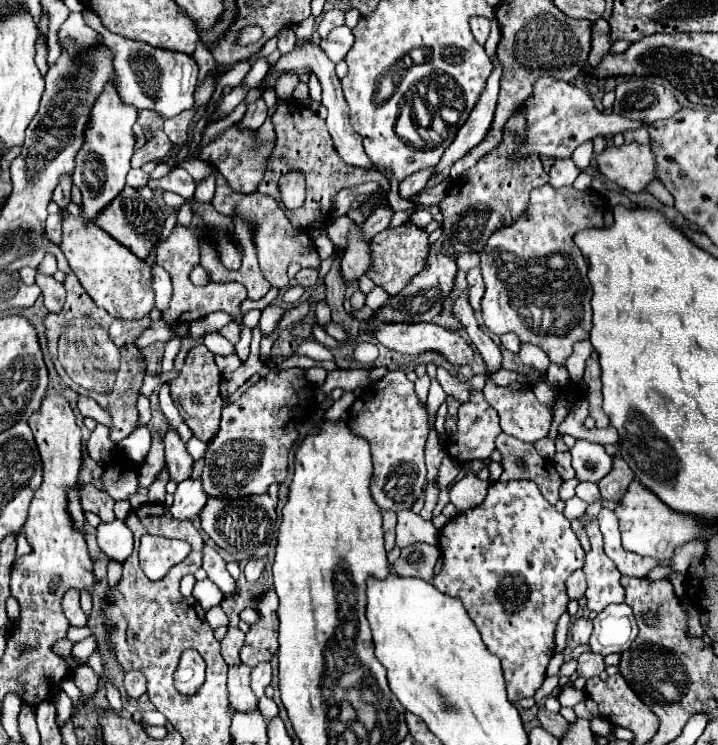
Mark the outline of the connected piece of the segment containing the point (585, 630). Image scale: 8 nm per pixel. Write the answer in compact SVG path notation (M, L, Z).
M579 617L579 619L575 619L573 625L571 625L571 639L573 639L577 645L585 645L585 643L589 641L591 631L593 631L591 619Z

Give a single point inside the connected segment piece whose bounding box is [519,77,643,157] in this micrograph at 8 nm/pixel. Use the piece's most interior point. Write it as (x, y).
(560, 116)

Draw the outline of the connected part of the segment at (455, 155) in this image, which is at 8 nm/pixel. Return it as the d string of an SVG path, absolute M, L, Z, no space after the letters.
M495 57L493 59L495 67L485 83L483 93L479 95L479 101L475 103L471 115L467 117L467 121L463 123L463 127L457 131L455 141L447 147L445 155L441 157L439 165L437 165L437 173L441 173L445 167L451 167L455 161L459 161L467 151L471 151L475 145L479 145L493 121L493 113L495 113L495 105L497 105L497 93L499 93L499 79L501 79L501 63Z

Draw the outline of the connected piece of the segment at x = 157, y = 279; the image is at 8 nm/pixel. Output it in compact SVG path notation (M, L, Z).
M153 265L153 289L155 289L157 309L165 311L169 307L169 301L171 301L171 295L173 295L173 285L171 285L169 273L159 265Z

